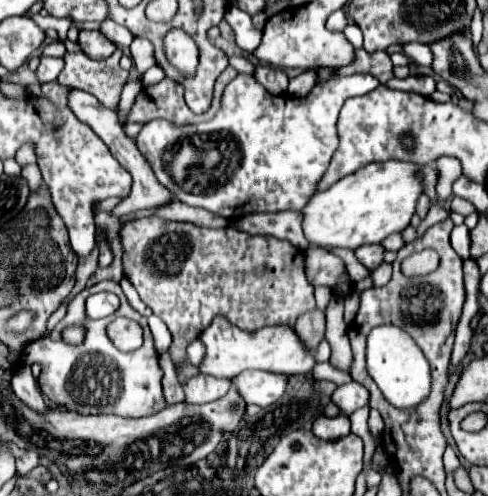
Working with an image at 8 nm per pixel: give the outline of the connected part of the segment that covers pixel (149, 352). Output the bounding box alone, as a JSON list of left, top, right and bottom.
[25,280,165,418]

